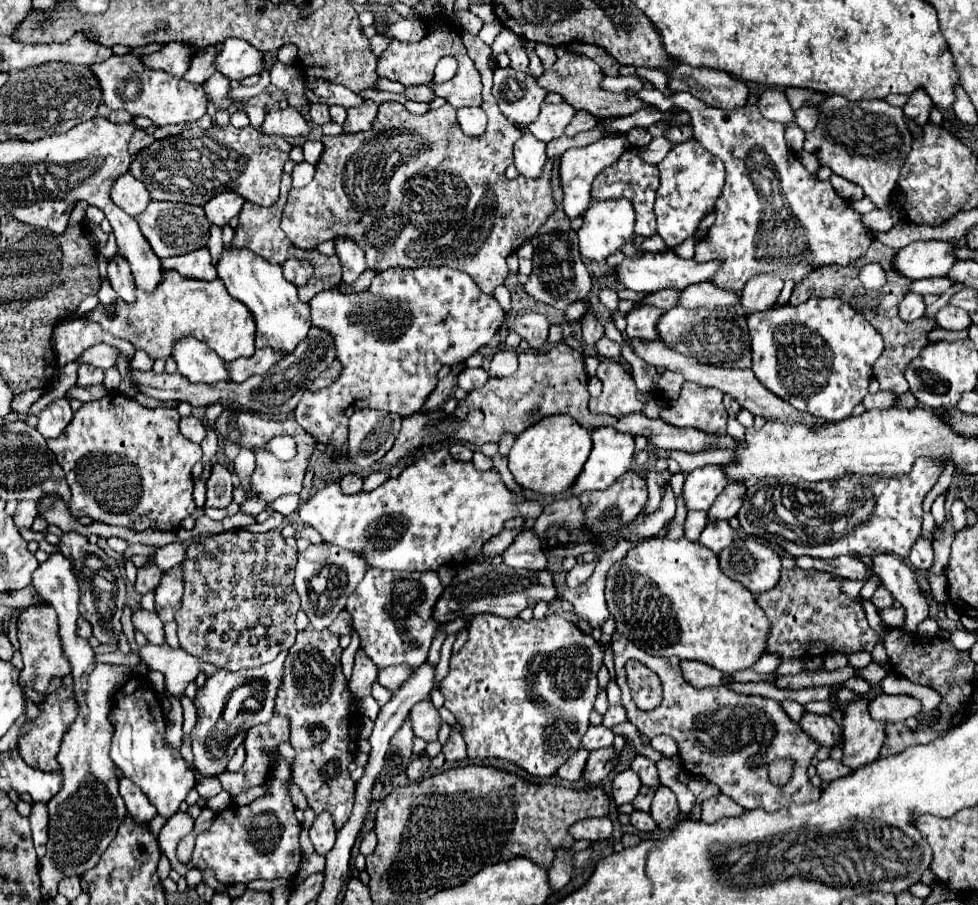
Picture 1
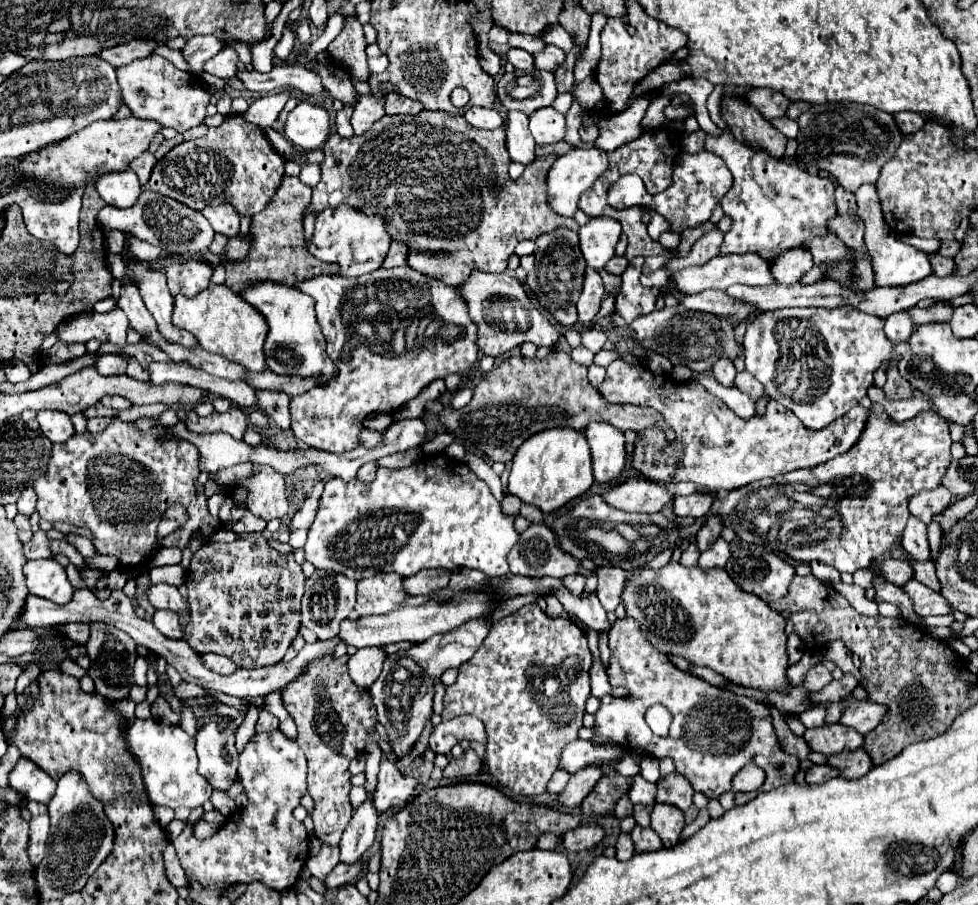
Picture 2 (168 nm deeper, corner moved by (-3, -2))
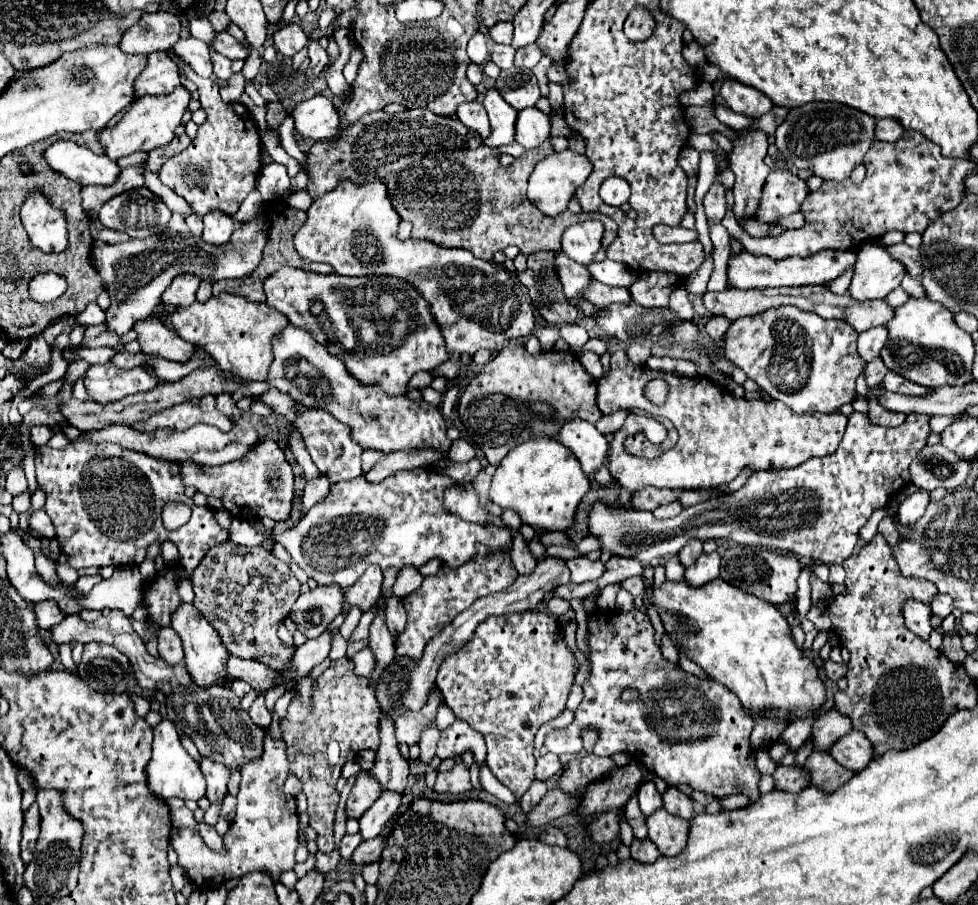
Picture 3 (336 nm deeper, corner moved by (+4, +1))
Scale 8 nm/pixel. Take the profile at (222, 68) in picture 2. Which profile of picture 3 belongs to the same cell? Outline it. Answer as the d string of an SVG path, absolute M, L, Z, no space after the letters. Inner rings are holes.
M179 38L177 44L173 46L177 56L191 66L191 70L203 78L209 78L213 74L213 64L209 60L209 50L203 40L197 38Z

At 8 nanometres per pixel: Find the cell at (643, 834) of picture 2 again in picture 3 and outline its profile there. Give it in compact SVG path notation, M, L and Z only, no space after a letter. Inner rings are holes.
M633 840L631 858L637 862L643 862L643 864L651 864L659 858L659 850L651 840Z

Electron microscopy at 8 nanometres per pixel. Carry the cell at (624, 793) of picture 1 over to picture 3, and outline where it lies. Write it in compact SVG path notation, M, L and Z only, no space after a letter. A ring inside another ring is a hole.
M645 782L645 784L641 784L639 790L637 790L637 798L639 798L641 812L643 812L645 816L651 816L653 812L657 812L657 810L663 808L661 792L655 788L653 782Z

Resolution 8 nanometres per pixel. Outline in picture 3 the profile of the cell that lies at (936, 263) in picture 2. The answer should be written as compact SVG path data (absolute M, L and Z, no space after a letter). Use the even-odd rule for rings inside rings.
M893 244L893 246L887 246L885 248L889 252L889 256L897 262L901 262L907 270L907 274L911 278L919 278L921 276L921 258L919 258L919 250L917 248L911 248L907 244Z

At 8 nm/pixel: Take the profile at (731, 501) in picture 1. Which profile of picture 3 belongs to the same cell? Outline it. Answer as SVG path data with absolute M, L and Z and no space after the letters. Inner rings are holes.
M691 540L691 542L679 552L679 562L681 562L685 568L689 568L689 566L701 556L701 552L703 552L701 540Z

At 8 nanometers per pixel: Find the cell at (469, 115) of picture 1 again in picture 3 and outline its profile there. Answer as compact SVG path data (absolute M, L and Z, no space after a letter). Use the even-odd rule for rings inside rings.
M465 102L457 108L457 118L473 132L477 132L481 138L487 138L491 134L489 118L485 116L485 108L481 108L481 102Z

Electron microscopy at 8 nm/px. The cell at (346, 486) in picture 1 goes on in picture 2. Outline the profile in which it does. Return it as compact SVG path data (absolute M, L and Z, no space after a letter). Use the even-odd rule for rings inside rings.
M366 463L366 465L362 465L362 467L358 469L356 479L358 479L358 481L364 481L364 483L372 483L374 475L376 475L376 465L374 465L374 463Z

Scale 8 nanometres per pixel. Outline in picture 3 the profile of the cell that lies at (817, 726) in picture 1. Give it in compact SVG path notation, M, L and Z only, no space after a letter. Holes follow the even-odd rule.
M851 730L847 736L837 740L837 744L833 744L833 750L829 750L829 754L841 766L845 766L853 772L861 772L875 758L871 742L859 730Z

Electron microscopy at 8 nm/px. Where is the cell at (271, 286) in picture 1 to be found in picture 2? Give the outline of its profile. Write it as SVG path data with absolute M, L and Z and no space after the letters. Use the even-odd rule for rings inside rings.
M256 281L250 283L246 289L240 291L240 297L248 301L252 307L256 307L266 323L268 323L268 337L264 343L264 355L268 369L278 375L300 375L300 377L318 377L320 385L326 385L334 373L336 367L332 359L326 355L326 343L324 335L320 331L320 325L316 321L314 313L314 299L310 295L304 295L300 289L290 287L286 283L276 281ZM286 347L292 351L292 355L280 355L278 349Z

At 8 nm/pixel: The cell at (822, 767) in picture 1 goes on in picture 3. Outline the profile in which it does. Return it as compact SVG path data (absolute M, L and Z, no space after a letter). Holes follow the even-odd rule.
M777 766L777 770L773 772L773 780L775 780L775 790L783 790L783 792L801 792L807 782L809 776L795 766Z

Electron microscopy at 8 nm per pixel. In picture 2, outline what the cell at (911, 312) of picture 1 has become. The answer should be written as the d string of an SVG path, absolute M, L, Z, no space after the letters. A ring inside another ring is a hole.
M898 311L886 317L884 331L892 341L908 341L910 333L914 331L914 321L908 315L908 311Z

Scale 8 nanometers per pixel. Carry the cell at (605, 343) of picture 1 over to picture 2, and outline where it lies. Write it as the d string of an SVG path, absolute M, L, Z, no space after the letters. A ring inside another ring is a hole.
M598 329L582 331L582 343L584 343L584 347L588 347L594 353L598 353L604 347L606 341L608 341L608 337L606 337L604 331L598 331Z

